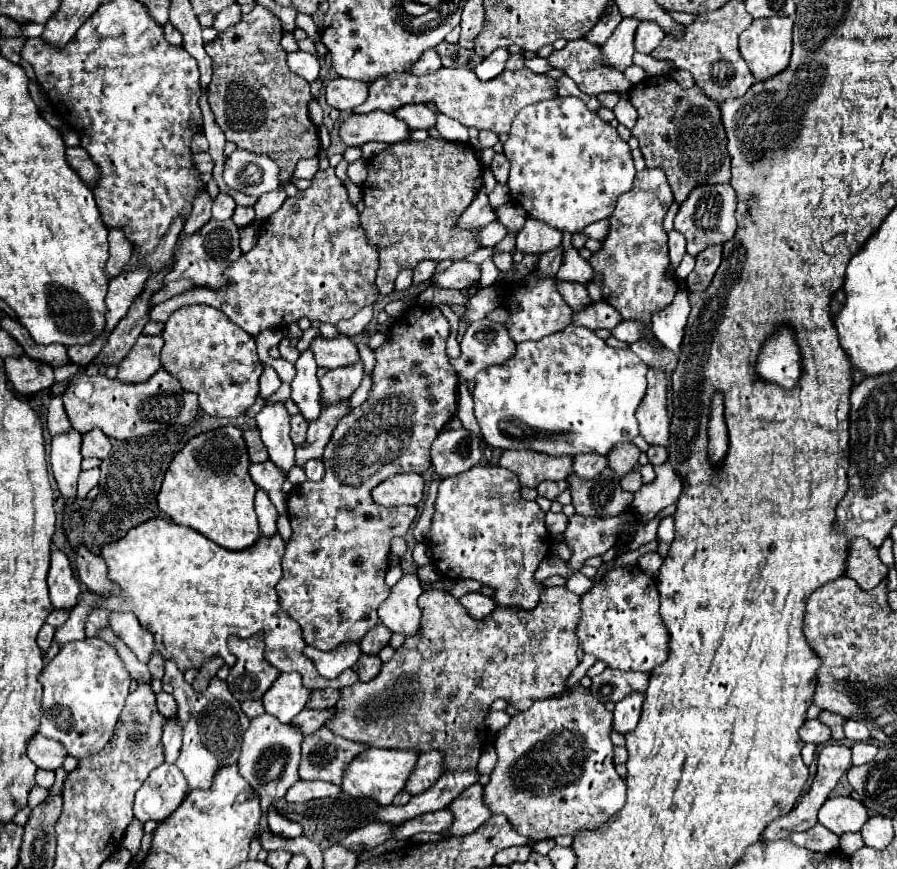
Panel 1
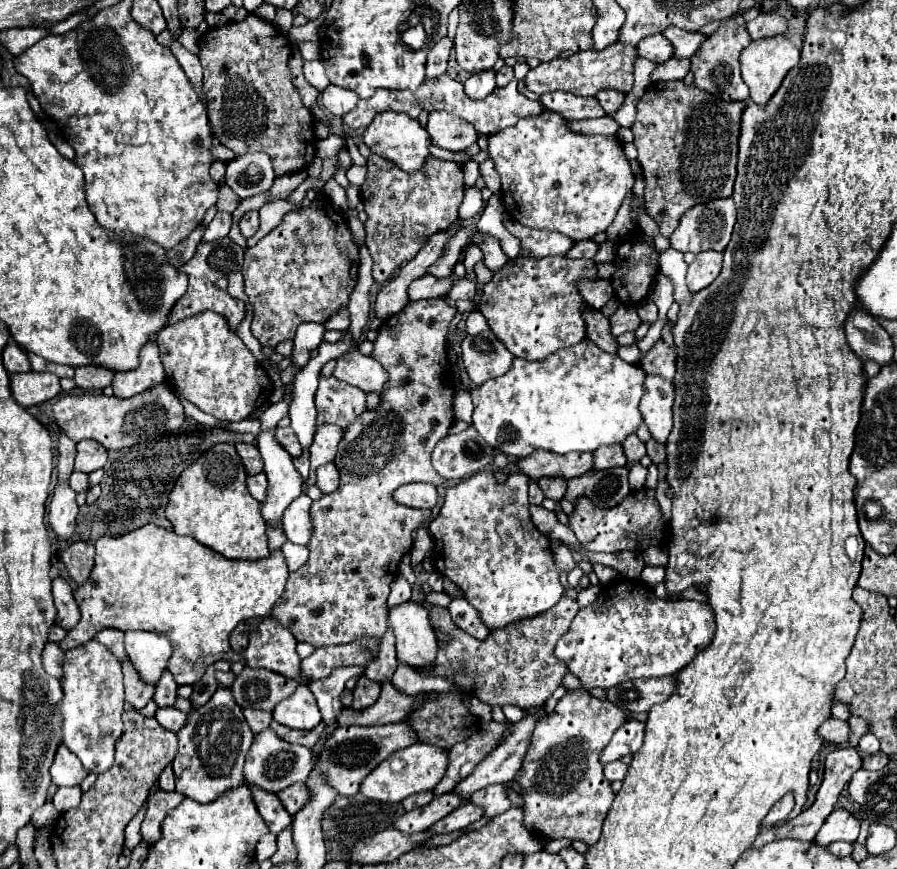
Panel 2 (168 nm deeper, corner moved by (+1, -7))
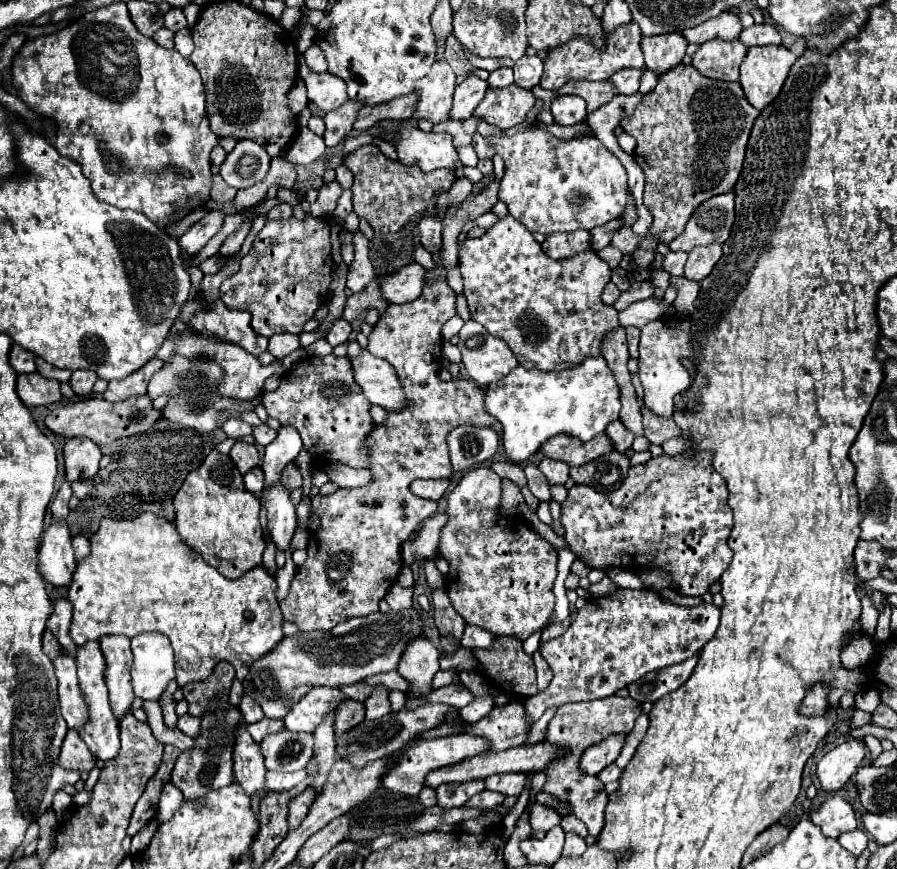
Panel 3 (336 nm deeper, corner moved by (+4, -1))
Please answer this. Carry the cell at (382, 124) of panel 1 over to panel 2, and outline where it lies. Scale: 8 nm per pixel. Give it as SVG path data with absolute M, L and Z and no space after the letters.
M380 112L378 116L374 116L372 124L364 130L362 140L374 154L378 154L386 160L392 160L394 164L398 164L406 172L418 170L424 164L426 156L430 154L430 150L428 150L428 146L430 146L428 132L422 128L422 124L418 120L410 120L402 112Z

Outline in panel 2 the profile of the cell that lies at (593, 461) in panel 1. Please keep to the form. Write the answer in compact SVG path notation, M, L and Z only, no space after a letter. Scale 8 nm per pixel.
M620 444L600 446L594 452L594 466L592 466L594 470L606 470L606 468L616 468L616 466L626 466L626 456Z

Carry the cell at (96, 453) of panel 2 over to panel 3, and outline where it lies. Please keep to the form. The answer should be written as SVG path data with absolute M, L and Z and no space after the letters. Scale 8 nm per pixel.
M69 438L63 448L65 454L65 472L69 482L91 480L99 472L101 450L97 444L91 444L87 438Z

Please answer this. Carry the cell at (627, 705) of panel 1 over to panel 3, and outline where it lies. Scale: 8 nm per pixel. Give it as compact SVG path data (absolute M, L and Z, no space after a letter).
M625 734L619 736L609 736L603 742L587 748L579 760L579 768L581 772L589 774L589 776L597 776L605 766L609 766L611 762L615 762L615 758L619 756L621 748L625 742Z

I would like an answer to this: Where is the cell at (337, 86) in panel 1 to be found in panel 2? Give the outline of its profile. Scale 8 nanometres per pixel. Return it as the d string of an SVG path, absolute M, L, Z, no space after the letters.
M330 84L324 92L322 92L322 104L328 112L332 112L334 116L344 116L350 110L354 110L354 106L358 104L358 94L354 94L352 90L340 88Z

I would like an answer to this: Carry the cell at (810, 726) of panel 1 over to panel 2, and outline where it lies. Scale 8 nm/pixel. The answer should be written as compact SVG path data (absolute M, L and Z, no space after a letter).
M826 720L820 728L818 728L818 736L824 742L832 742L832 744L844 744L848 740L848 724L844 720Z

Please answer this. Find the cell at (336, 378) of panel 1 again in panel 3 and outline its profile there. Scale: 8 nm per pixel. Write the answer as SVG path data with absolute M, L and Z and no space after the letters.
M335 354L329 356L305 356L295 364L293 370L287 370L281 376L281 384L275 392L263 394L263 406L269 414L269 418L275 418L281 422L281 426L293 426L303 440L303 448L309 450L313 458L313 468L321 470L327 464L345 464L351 468L367 468L369 466L369 446L367 438L369 432L373 432L375 424L369 414L371 402L359 392L359 384L355 384L351 360L347 356L337 358Z

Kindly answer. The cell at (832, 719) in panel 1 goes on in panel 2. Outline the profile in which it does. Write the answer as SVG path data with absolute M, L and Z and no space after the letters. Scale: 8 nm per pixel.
M852 716L852 718L848 718L848 726L850 726L850 738L848 738L848 744L856 748L856 744L858 744L860 736L868 732L868 724L866 724L862 718Z

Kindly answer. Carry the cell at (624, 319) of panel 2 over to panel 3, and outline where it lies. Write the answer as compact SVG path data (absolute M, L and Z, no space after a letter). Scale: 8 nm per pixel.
M647 298L641 302L633 302L629 308L619 312L619 322L623 328L627 328L627 326L641 328L653 320L659 320L659 316L667 314L669 308L671 308L671 304L665 304L663 300Z

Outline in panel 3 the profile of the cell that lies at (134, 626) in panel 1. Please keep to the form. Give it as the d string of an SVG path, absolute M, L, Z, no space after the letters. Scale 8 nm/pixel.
M145 632L131 640L133 650L133 690L143 700L159 700L175 678L173 648L167 636L159 632Z

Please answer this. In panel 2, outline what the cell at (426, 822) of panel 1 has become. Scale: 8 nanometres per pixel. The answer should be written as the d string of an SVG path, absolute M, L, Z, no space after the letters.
M464 804L456 810L452 810L448 816L444 816L442 820L438 820L434 826L428 828L428 832L432 834L448 834L448 832L456 832L462 830L466 826L470 826L472 822L482 818L482 808L472 806L472 804Z

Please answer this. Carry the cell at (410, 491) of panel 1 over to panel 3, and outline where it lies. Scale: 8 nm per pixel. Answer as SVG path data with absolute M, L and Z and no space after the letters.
M439 478L439 480L415 480L411 484L411 492L421 496L421 498L429 498L429 500L439 500L445 490L449 486L449 478Z

